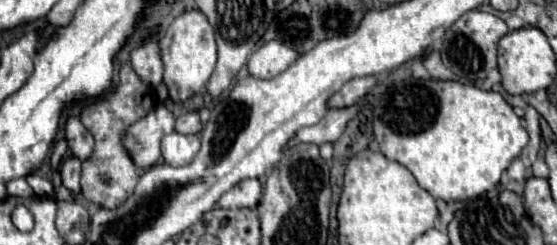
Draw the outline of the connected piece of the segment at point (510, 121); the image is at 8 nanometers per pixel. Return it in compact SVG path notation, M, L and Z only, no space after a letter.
M401 80L391 86L373 108L373 136L389 160L395 160L411 170L417 184L425 188L433 198L469 200L477 198L499 184L501 174L507 170L513 158L521 154L529 142L529 134L521 124L521 118L503 100L501 94L481 90L461 82L443 80Z

